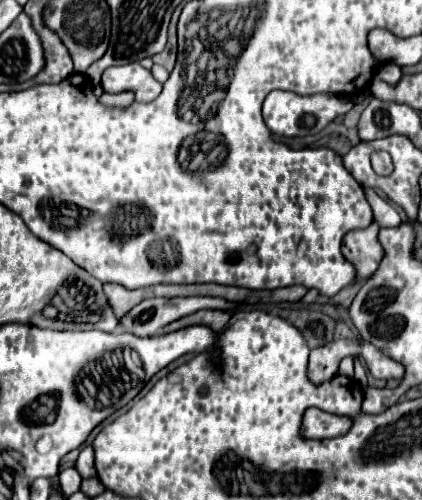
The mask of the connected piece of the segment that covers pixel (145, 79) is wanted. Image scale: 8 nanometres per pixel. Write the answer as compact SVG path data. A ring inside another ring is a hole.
M138 62L126 66L112 66L102 74L102 88L106 94L120 94L120 92L134 92L136 102L152 102L162 84L152 78L152 72L142 68Z

